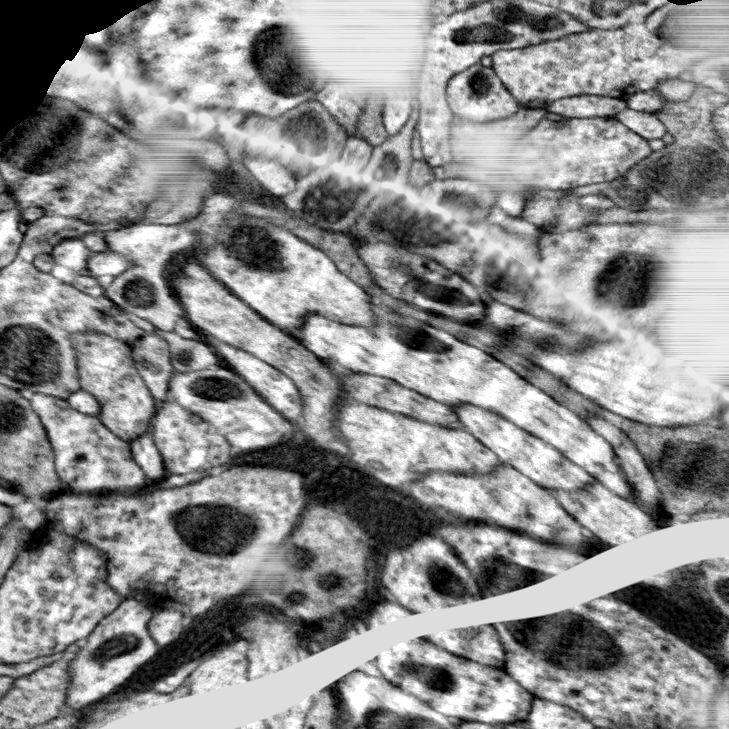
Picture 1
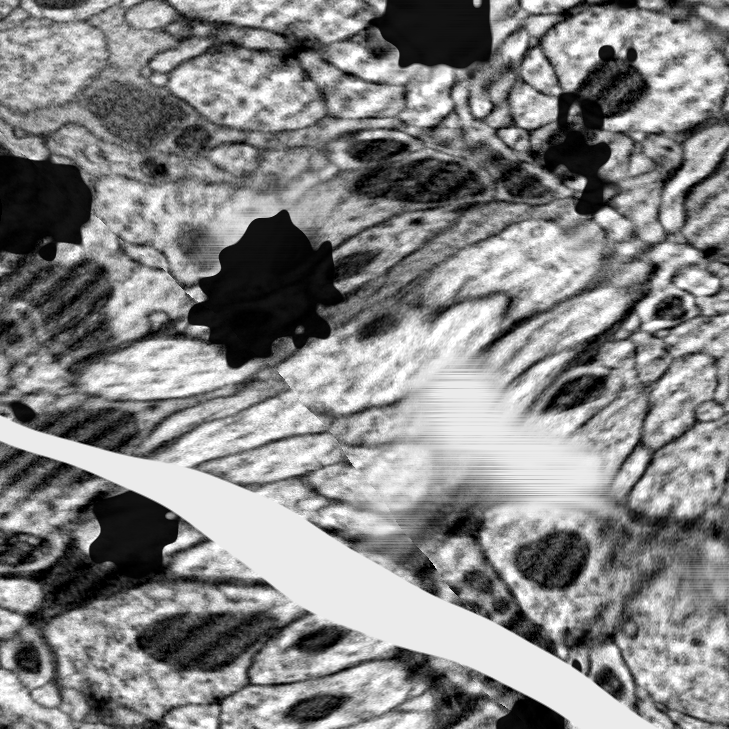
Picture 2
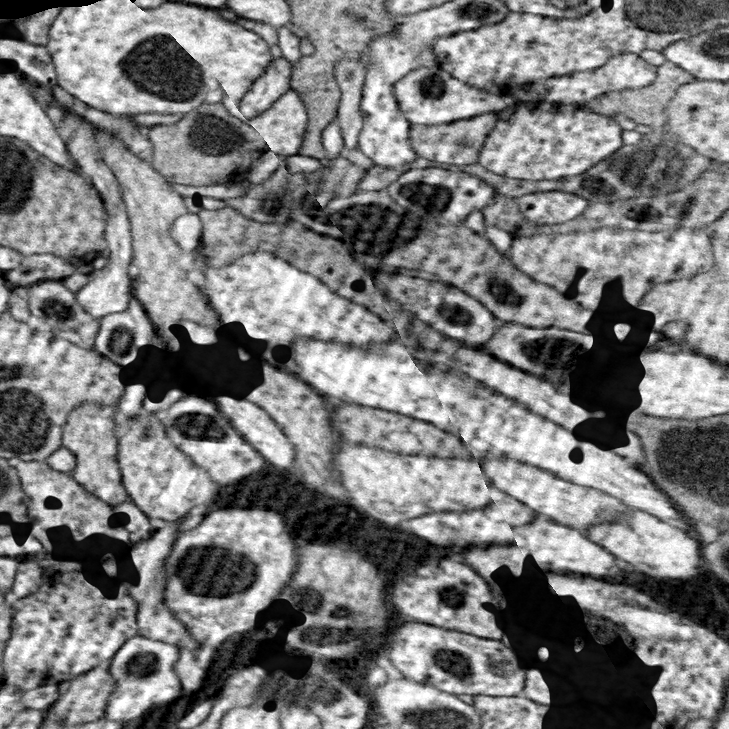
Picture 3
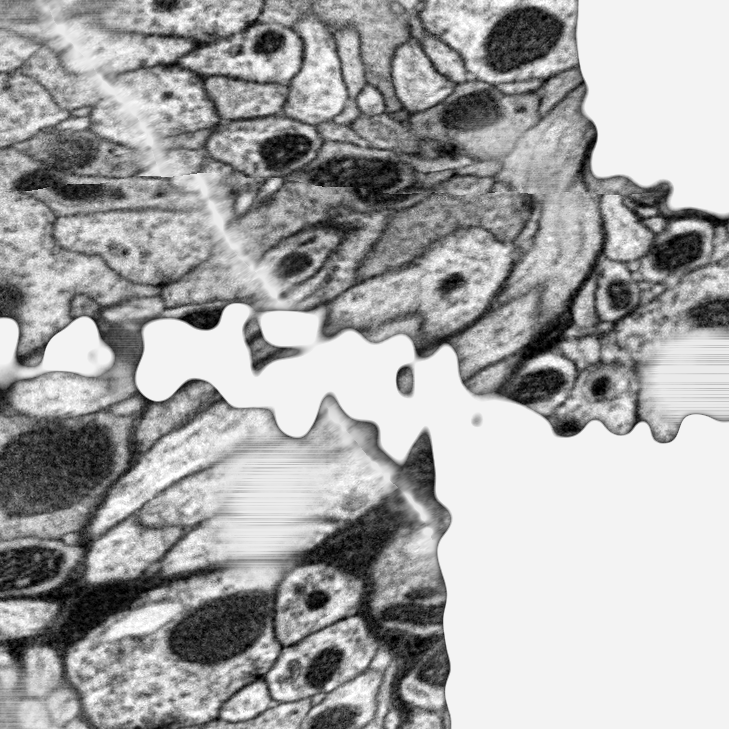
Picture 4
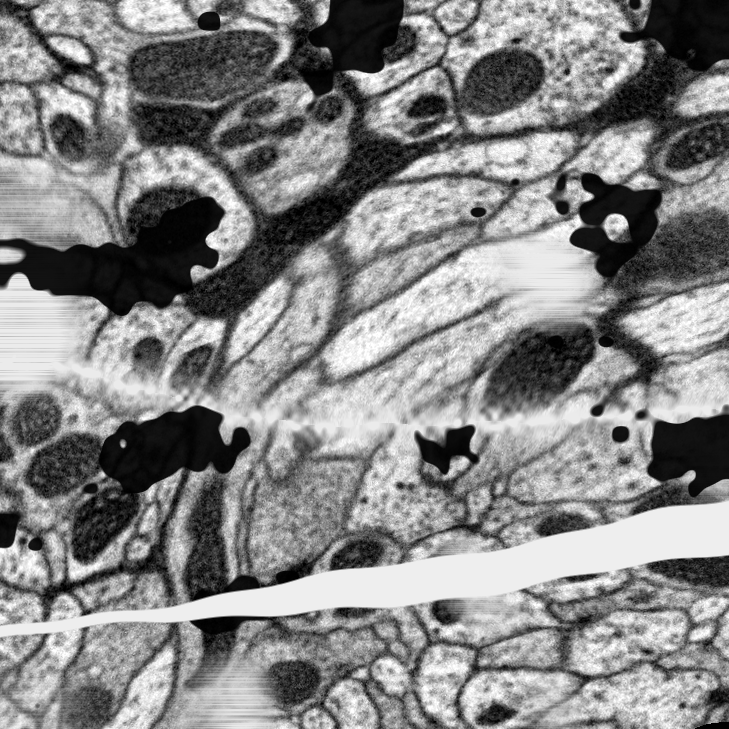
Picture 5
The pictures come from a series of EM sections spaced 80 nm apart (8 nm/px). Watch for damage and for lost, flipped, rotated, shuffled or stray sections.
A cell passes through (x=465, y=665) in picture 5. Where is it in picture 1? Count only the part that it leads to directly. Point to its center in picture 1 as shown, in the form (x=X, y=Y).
(x=452, y=44)

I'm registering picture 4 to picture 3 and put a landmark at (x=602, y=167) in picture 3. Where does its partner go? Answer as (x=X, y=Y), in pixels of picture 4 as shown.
(x=116, y=146)

